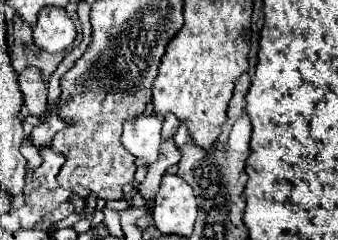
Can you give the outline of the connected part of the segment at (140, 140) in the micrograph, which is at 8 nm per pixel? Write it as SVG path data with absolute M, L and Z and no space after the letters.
M139 113L135 121L125 121L121 143L135 157L137 165L153 163L161 145L161 121L155 115Z

